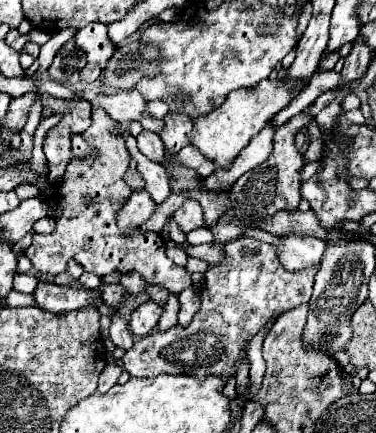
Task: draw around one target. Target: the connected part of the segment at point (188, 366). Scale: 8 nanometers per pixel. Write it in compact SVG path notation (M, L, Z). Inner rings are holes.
M239 238L225 244L225 260L221 264L209 264L205 272L205 284L201 290L201 308L195 314L193 322L187 328L173 326L167 332L151 332L149 336L137 340L131 350L125 352L125 370L131 376L155 378L159 374L189 374L197 380L217 376L223 382L229 382L235 376L235 366L241 362L241 356L247 354L249 340L269 324L269 320L279 318L283 312L289 312L301 304L307 304L313 290L313 278L317 268L307 268L301 272L289 272L279 262L277 250L271 244L253 238Z

